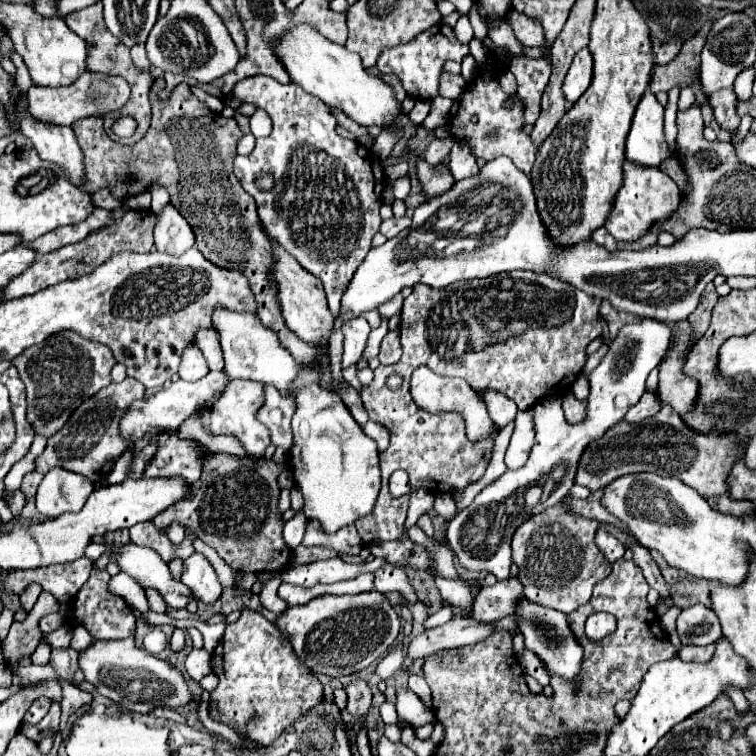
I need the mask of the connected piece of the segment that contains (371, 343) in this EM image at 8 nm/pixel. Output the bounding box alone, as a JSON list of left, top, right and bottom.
[362,318,388,359]

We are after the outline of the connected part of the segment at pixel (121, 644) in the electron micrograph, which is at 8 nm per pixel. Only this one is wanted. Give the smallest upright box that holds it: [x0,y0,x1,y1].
[80,638,190,714]

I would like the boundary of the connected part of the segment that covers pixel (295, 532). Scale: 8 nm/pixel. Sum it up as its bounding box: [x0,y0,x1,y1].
[284,512,308,548]

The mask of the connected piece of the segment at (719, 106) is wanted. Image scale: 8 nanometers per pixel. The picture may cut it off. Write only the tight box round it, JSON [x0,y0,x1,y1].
[708,88,740,132]

